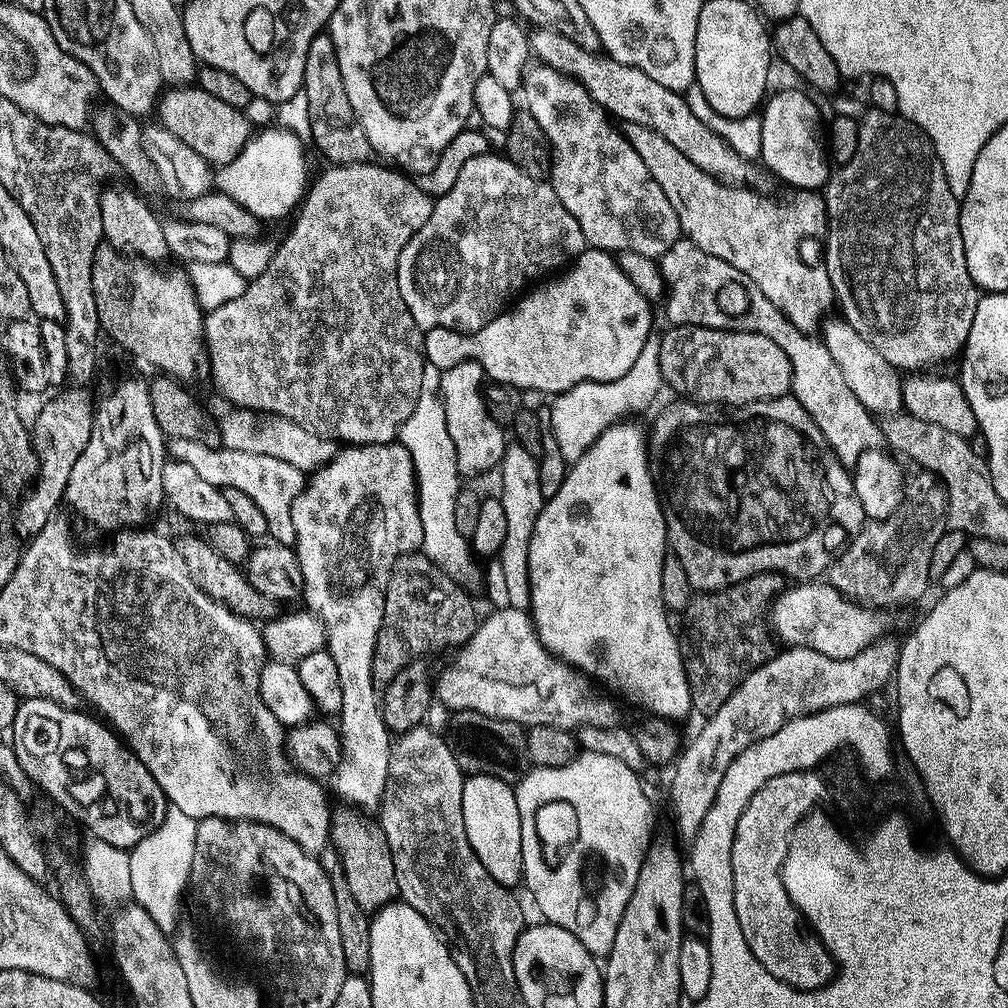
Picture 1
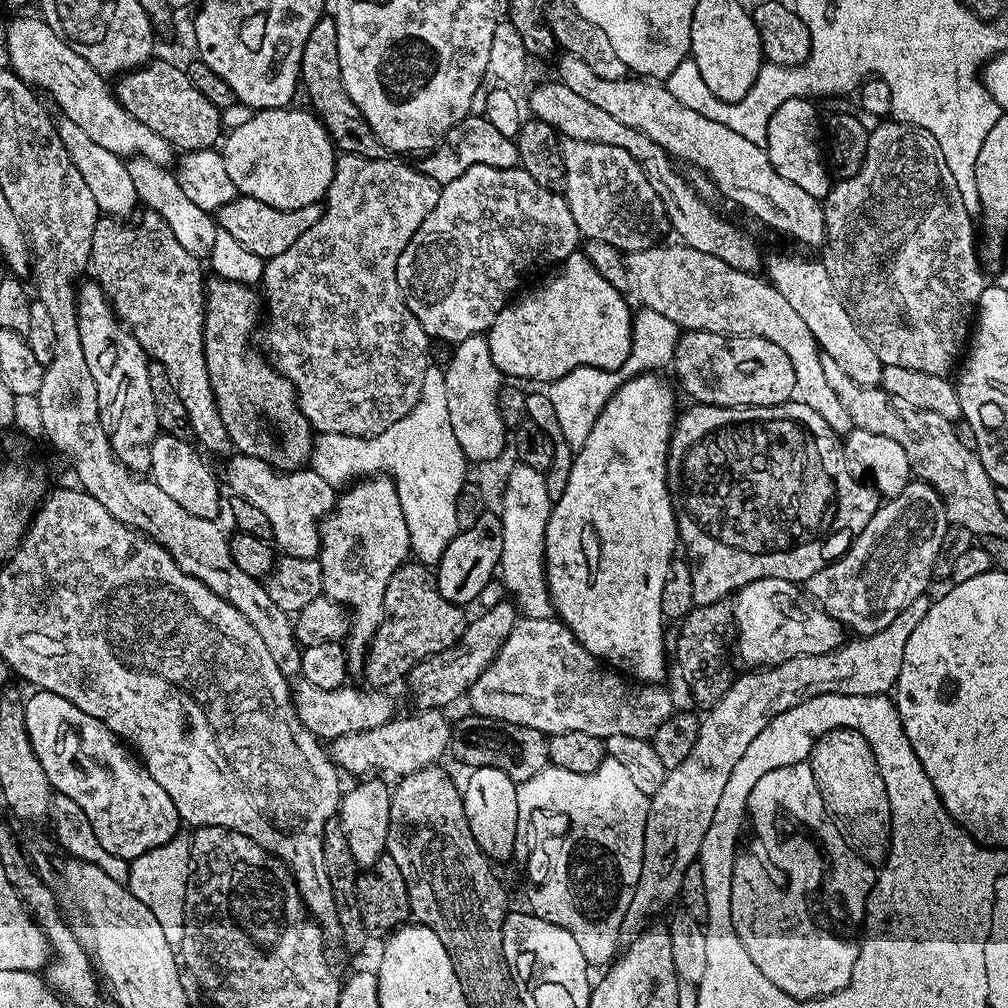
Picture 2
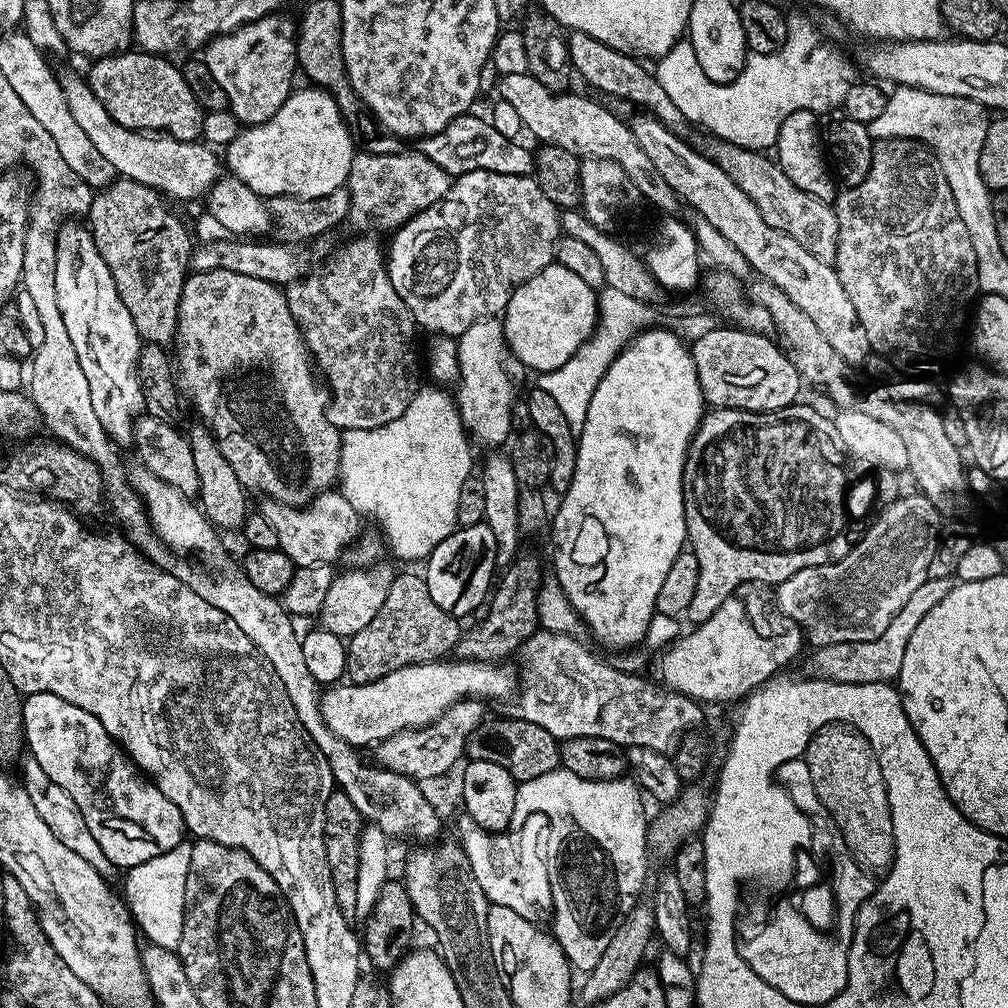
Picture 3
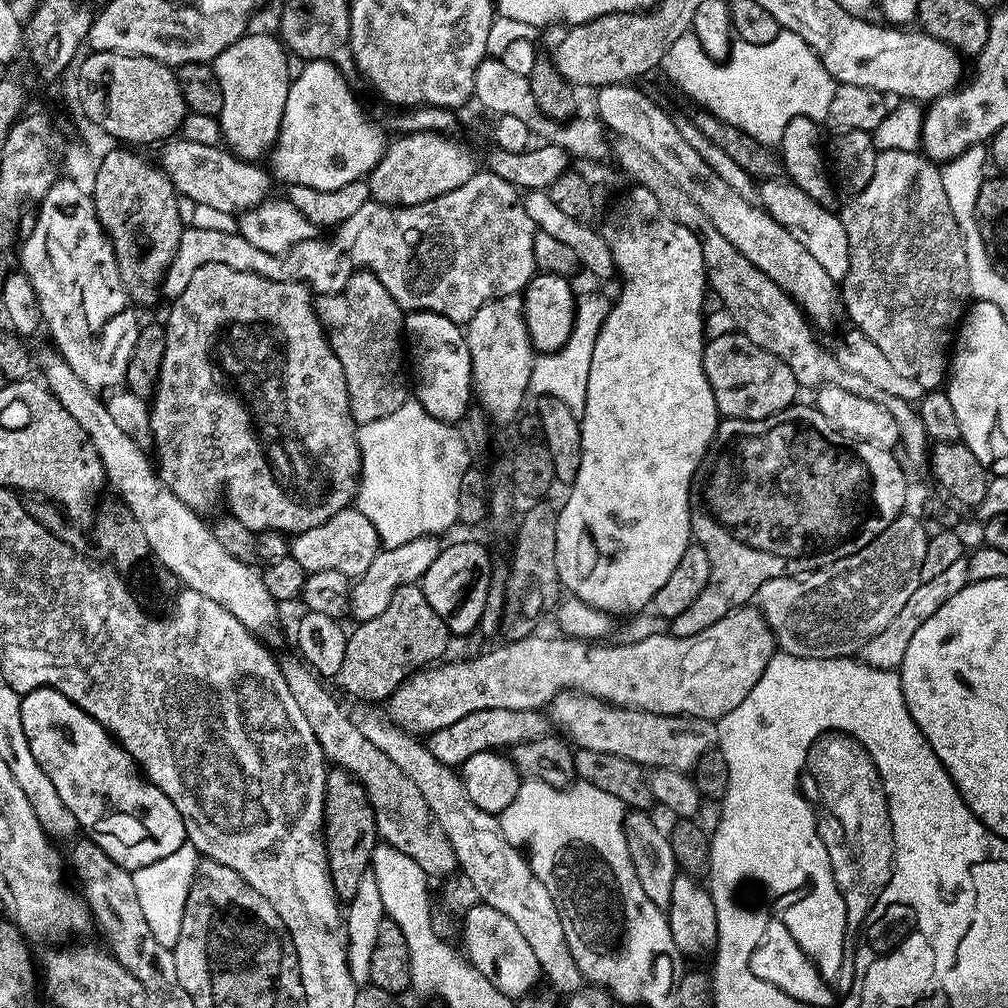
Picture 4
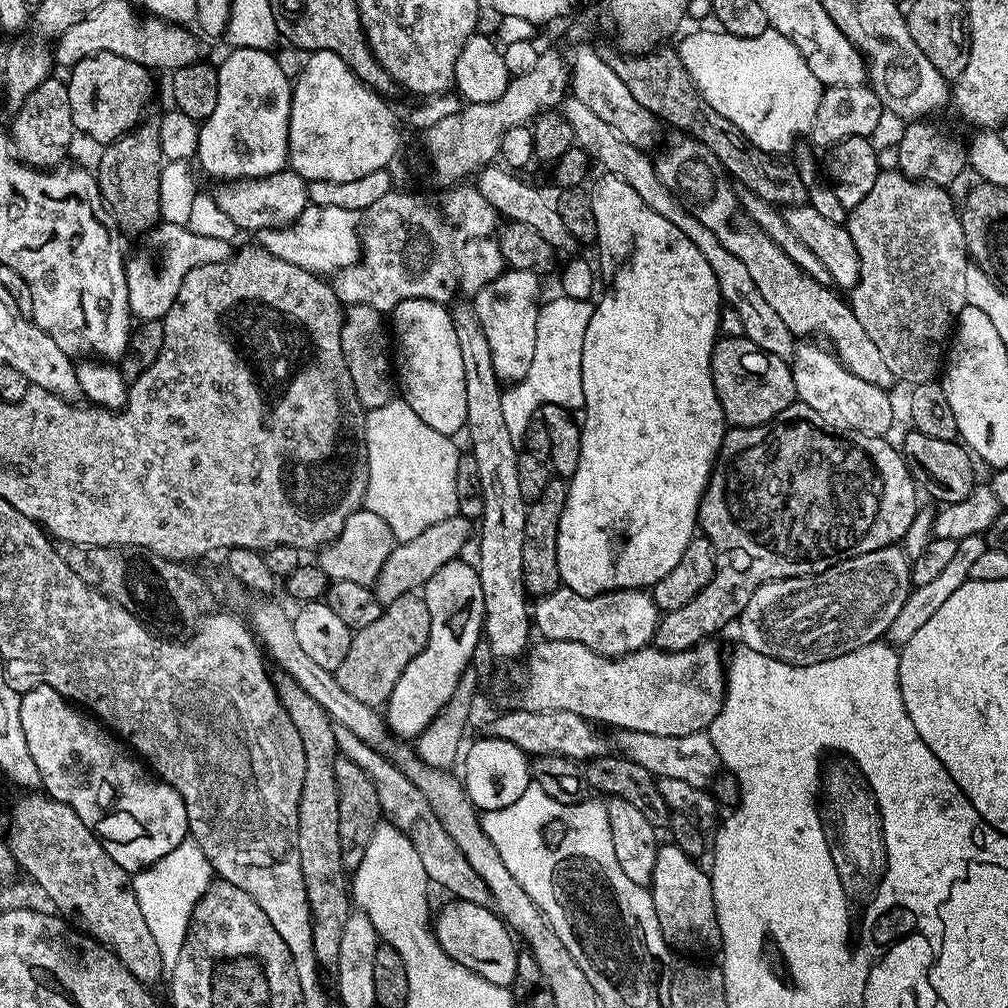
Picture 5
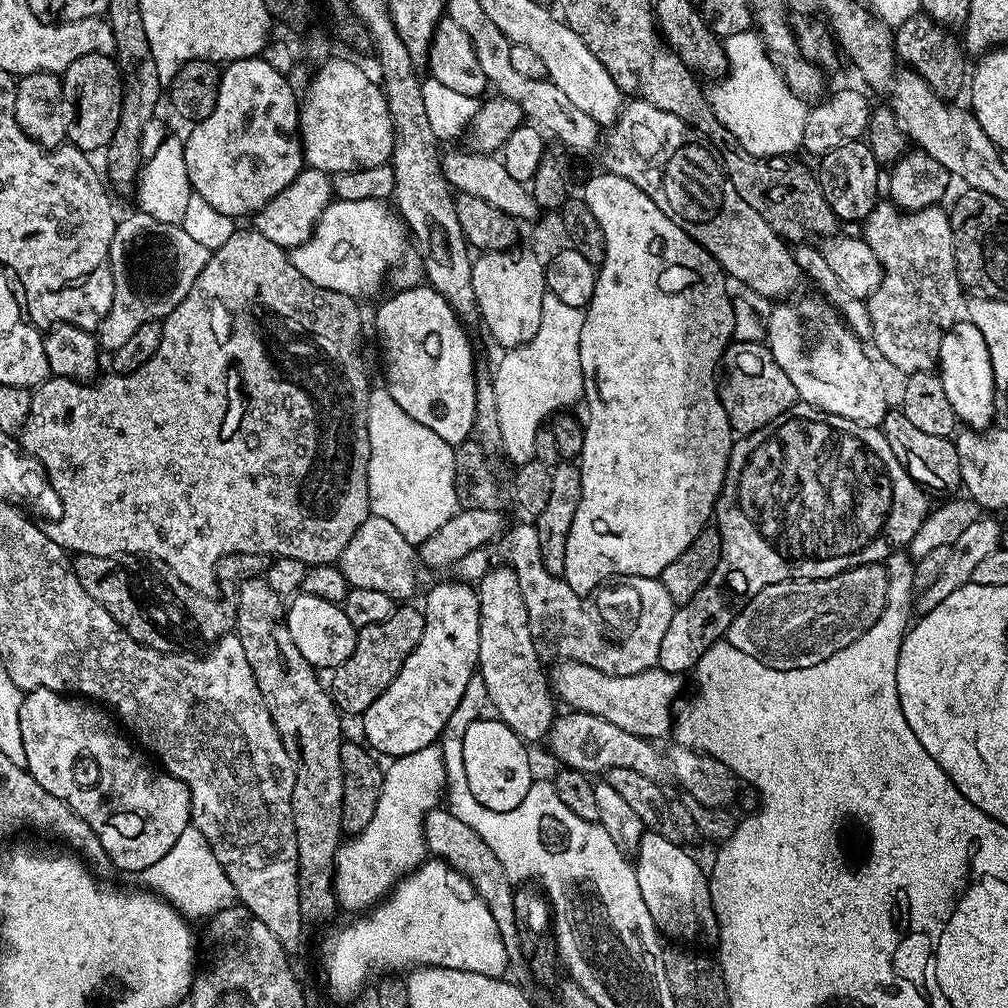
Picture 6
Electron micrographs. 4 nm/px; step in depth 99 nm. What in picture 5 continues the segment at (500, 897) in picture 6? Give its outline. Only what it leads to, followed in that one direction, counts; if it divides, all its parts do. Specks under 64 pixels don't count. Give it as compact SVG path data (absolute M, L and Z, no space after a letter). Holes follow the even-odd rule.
M333 724L332 729L339 755L350 758L350 762L358 762L358 766L362 766L362 770L370 774L378 790L378 802L383 819L398 830L402 830L402 834L406 834L406 838L414 842L414 850L418 850L418 858L422 861L422 867L426 869L429 881L435 887L437 884L438 887L445 888L450 894L449 897L468 900L483 908L489 907L492 904L492 895L486 882L478 878L474 866L470 866L462 850L454 846L454 838L446 834L442 822L438 822L438 814L430 810L430 802L426 802L422 790L418 790L418 786L414 786L414 782L410 782L404 771L396 767L388 757L371 748L366 742L362 742L358 734L350 734L350 730L346 730L346 726L341 724Z

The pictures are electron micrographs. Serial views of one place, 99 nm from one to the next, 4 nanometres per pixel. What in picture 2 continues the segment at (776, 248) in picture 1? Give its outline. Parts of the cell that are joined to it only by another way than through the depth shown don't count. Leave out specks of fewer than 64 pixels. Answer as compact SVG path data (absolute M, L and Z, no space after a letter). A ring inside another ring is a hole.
M553 82L553 84L540 84L532 92L532 112L535 119L546 122L554 126L556 131L563 137L571 140L581 140L582 142L598 142L606 146L622 146L638 166L650 178L650 186L654 186L654 191L658 193L658 198L662 198L662 206L668 215L668 222L671 231L677 232L679 239L688 247L698 250L702 254L714 254L714 258L722 258L730 266L734 266L743 272L755 273L756 268L761 267L762 256L756 249L756 244L740 228L735 228L728 220L723 220L711 207L709 201L703 200L692 187L689 177L683 176L676 167L677 161L668 155L668 152L658 146L642 130L634 130L634 126L625 126L623 122L618 122L618 118L606 114L606 110L601 110L599 106L594 106L586 102L579 94L574 94L570 86Z

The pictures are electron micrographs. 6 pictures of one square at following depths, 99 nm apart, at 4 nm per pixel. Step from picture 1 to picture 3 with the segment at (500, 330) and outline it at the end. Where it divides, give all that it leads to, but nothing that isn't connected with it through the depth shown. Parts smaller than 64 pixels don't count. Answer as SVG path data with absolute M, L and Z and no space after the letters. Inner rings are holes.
M555 262L516 287L502 313L507 344L525 369L536 374L563 366L592 337L598 321L597 289L586 286L574 270Z

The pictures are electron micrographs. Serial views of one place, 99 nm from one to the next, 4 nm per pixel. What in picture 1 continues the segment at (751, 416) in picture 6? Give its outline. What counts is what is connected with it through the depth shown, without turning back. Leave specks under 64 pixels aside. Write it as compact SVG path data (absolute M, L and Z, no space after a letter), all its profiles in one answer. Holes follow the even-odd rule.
M677 324L667 329L660 342L660 378L681 397L705 406L745 406L759 400L774 400L789 395L792 387L792 367L786 350L761 332L738 332L726 328L706 328L703 324Z

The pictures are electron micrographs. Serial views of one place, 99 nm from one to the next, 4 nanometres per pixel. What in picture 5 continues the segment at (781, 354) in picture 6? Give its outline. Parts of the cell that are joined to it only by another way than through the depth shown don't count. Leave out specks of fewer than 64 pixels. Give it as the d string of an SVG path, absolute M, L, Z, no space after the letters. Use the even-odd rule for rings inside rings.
M800 342L795 345L790 360L792 377L799 403L822 414L841 432L857 432L867 436L887 437L892 428L892 400L877 384L864 382L858 374L850 374L846 366L820 342Z

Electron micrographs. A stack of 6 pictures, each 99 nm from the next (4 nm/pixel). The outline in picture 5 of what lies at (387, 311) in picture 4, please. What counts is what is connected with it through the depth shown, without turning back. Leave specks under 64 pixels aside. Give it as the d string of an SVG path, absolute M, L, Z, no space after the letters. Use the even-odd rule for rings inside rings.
M353 304L347 309L342 326L342 353L353 378L358 402L366 410L386 406L386 402L394 398L394 356L388 353L388 344L390 348L390 332L381 312L365 304Z

